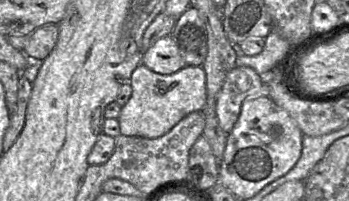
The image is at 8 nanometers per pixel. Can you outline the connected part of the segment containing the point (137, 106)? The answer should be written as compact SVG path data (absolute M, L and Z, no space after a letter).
M141 63L132 72L130 84L132 95L117 118L120 133L125 136L161 137L185 116L203 110L206 105L206 76L202 66L186 65L173 74L163 75Z

